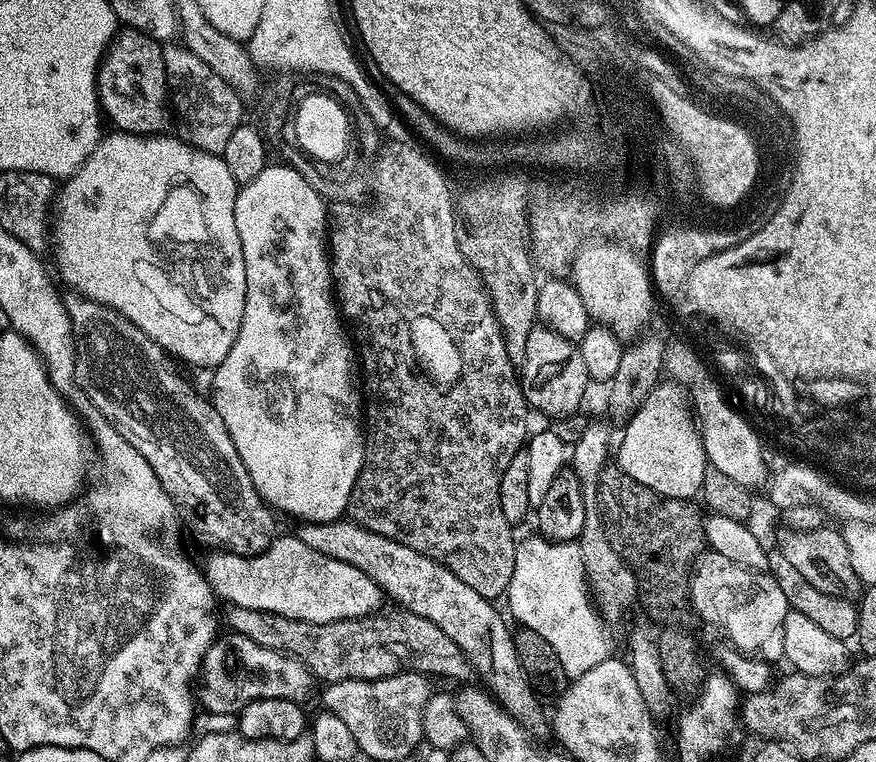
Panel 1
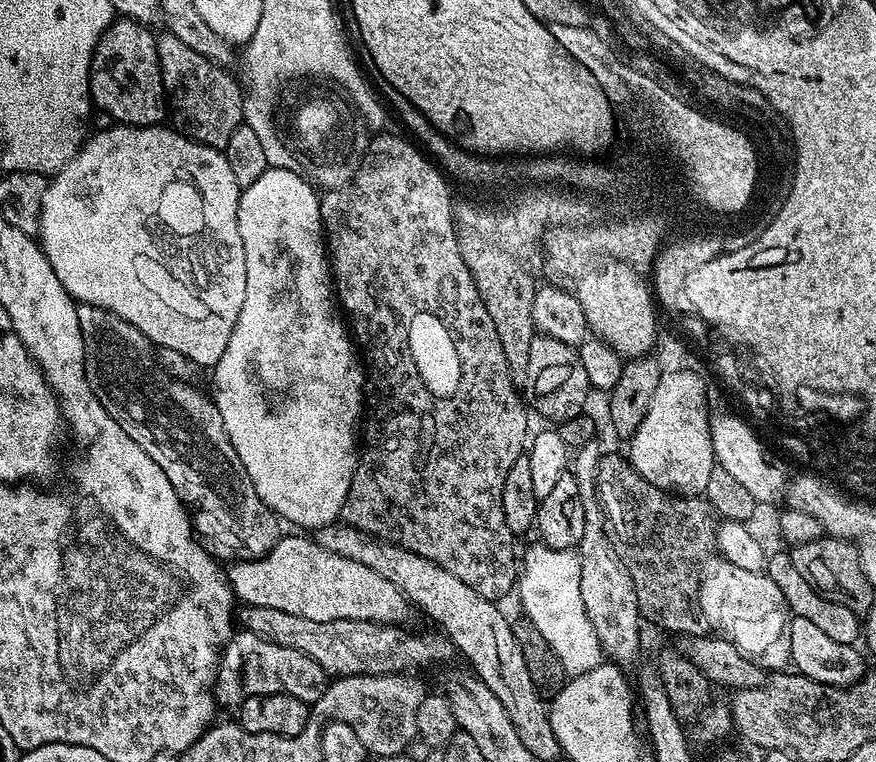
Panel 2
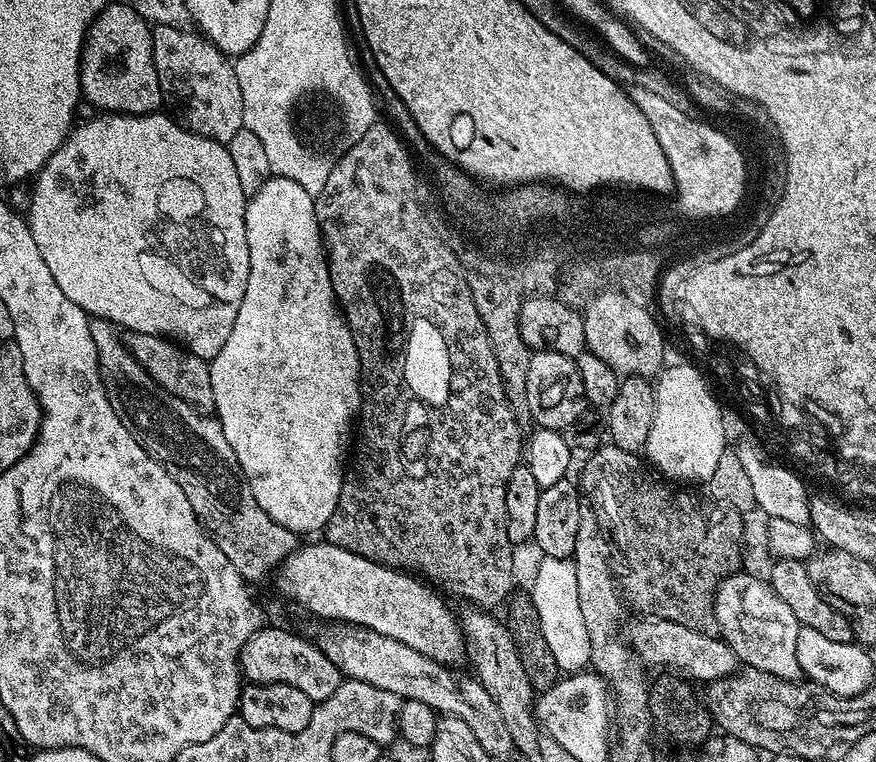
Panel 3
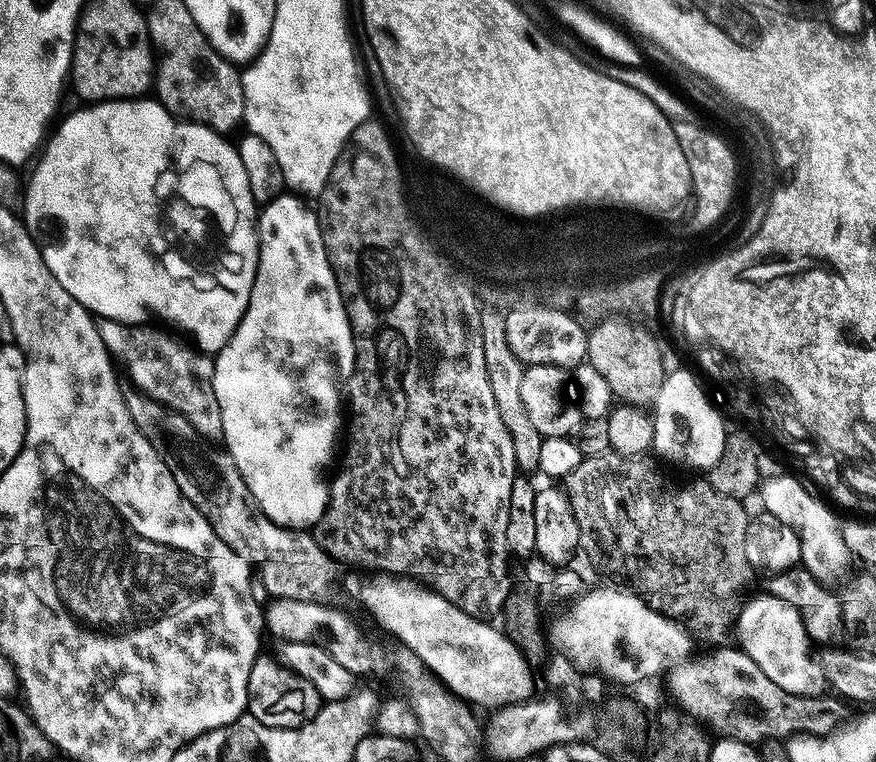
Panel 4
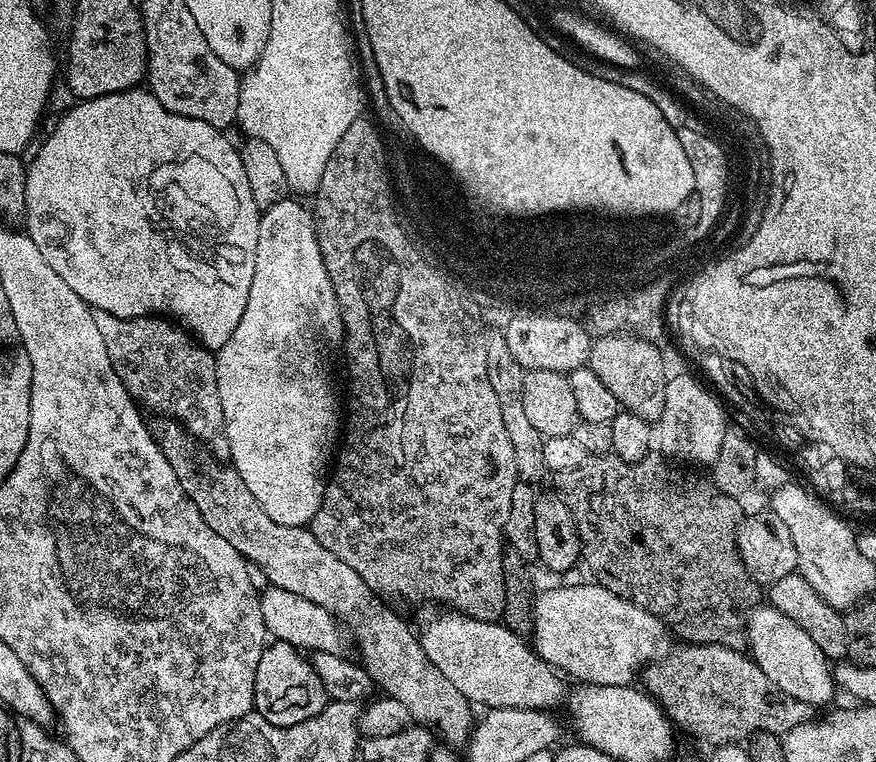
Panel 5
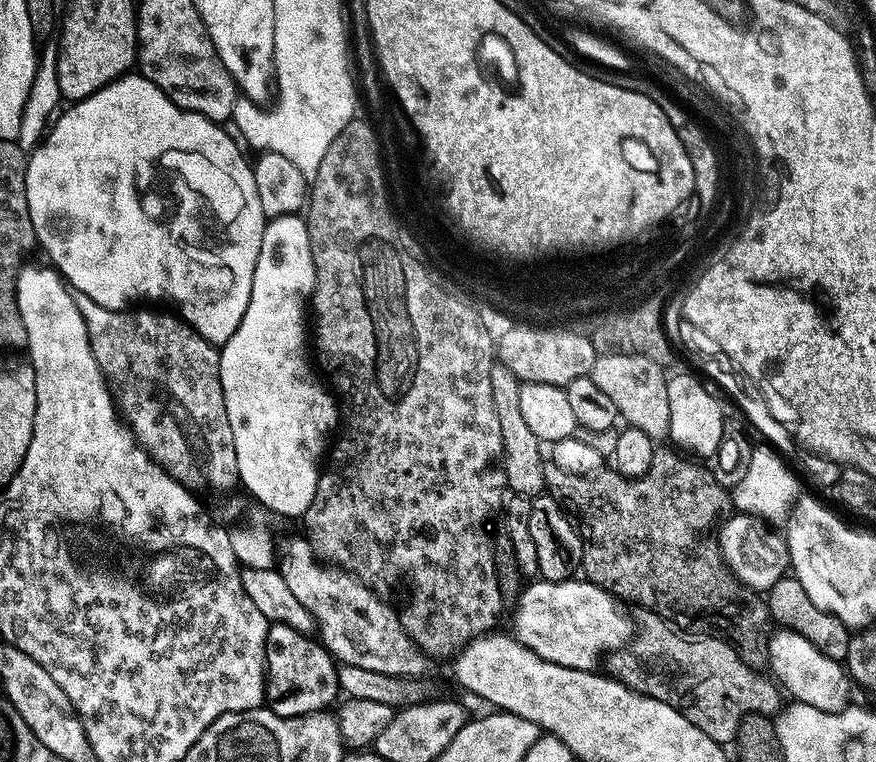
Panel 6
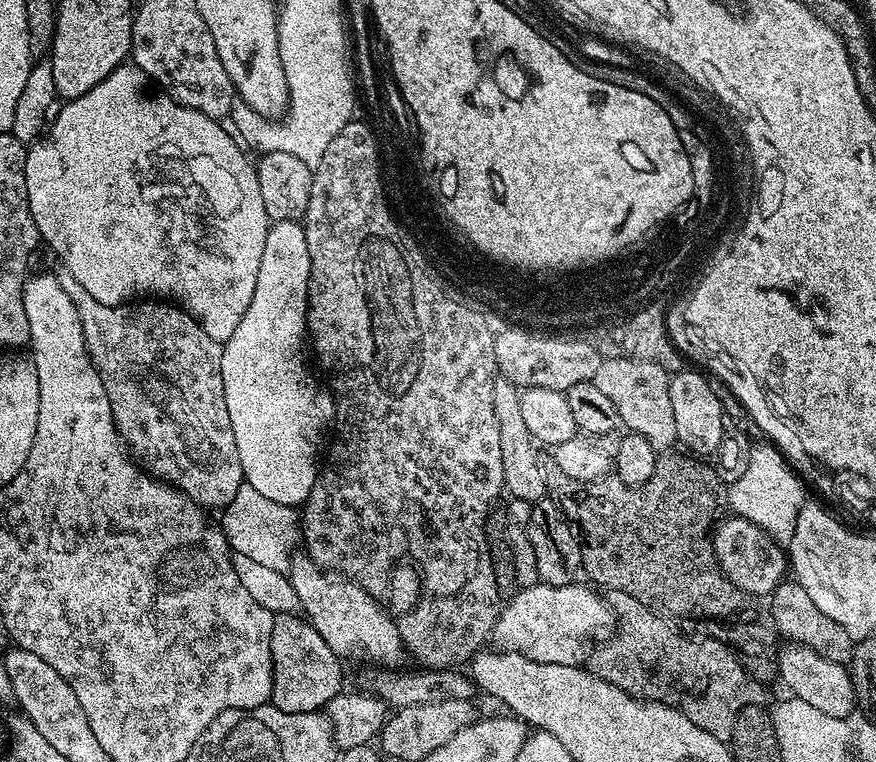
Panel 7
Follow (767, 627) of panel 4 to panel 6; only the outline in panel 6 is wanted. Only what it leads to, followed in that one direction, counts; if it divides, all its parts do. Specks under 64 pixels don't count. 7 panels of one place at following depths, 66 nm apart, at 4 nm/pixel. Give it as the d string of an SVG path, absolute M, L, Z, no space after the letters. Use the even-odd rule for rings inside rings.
M776 630L767 639L767 667L772 667L771 675L775 683L785 693L792 695L791 699L798 704L814 706L818 710L840 712L849 707L848 688L850 677L845 665L839 660L826 658L826 654L819 652L802 634L787 630Z

